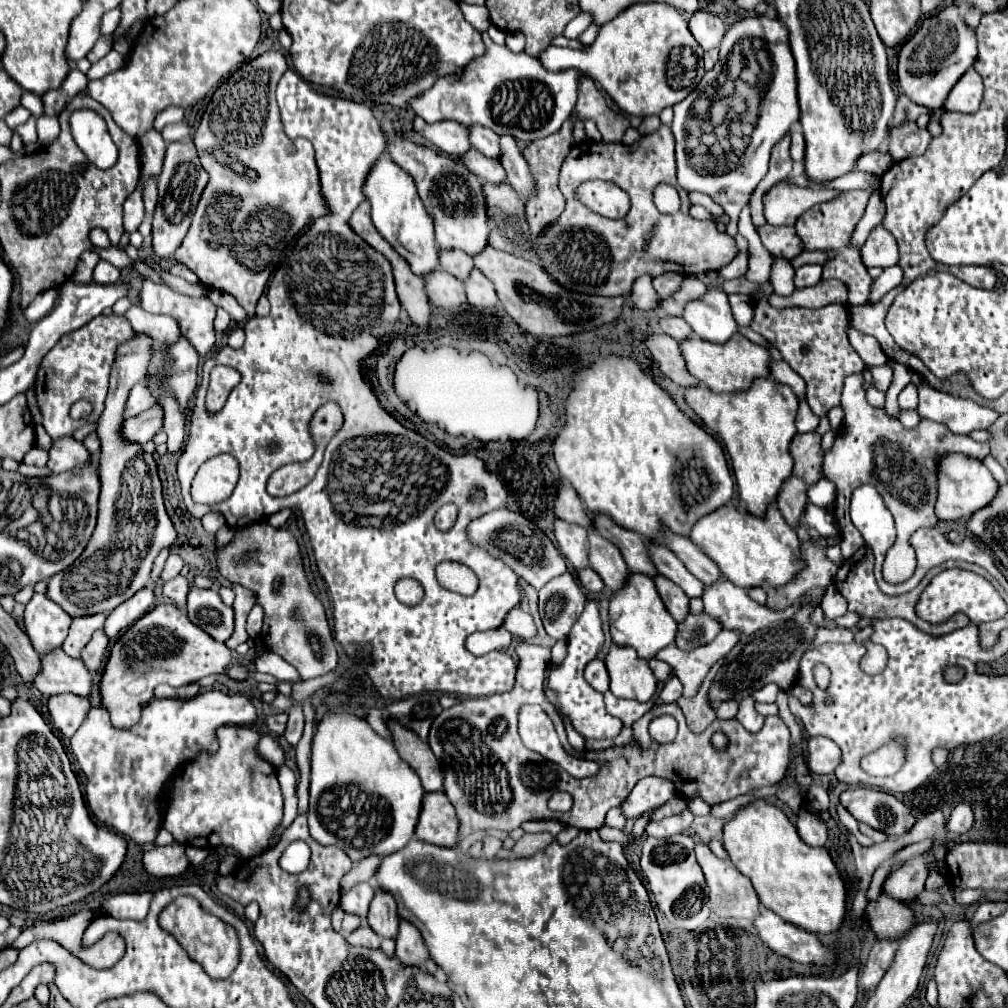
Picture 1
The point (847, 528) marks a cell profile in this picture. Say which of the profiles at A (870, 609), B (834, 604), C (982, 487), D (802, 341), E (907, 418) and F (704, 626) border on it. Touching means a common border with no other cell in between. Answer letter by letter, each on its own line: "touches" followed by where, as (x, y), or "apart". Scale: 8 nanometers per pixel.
A: touches (855, 553)
B: apart
C: touches (937, 476)
D: touches (842, 385)
E: touches (912, 426)
F: apart

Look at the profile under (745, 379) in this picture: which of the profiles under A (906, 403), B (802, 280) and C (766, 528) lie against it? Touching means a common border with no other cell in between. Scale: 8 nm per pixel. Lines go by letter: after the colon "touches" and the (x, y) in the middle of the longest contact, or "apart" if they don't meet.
A: apart
B: apart
C: apart

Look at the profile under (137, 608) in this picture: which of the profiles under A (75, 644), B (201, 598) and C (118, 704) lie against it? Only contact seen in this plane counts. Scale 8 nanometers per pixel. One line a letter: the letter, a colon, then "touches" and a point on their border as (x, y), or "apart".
A: touches (104, 621)
B: apart
C: touches (136, 621)

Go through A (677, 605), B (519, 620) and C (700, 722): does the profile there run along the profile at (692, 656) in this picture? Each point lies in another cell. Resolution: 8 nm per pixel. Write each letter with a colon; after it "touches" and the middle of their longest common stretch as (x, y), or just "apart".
A: apart
B: apart
C: touches (702, 682)

